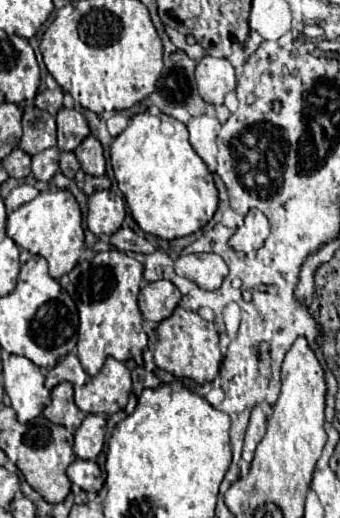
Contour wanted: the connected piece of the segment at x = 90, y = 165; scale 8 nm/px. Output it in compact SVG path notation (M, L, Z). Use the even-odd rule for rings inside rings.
M89 135L83 139L83 143L75 149L75 155L81 163L81 169L89 175L103 175L105 173L105 157L101 143Z

